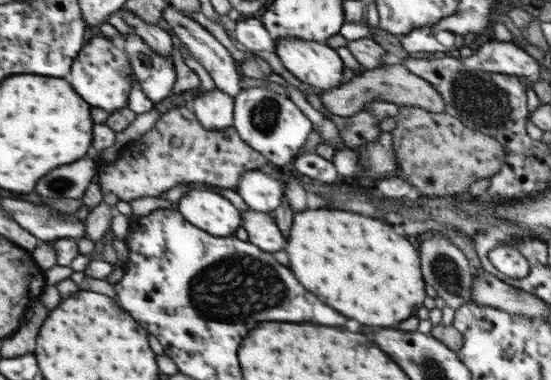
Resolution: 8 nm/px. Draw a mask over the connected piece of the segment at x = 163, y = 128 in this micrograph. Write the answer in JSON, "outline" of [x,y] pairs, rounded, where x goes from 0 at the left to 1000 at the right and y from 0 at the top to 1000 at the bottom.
{"outline":[[[319,282],[290,303],[281,332],[238,384],[234,418],[214,418],[209,429],[194,429],[180,442],[180,489],[187,511],[207,508],[216,526],[240,529],[260,518],[285,518],[325,484],[341,479],[372,479],[401,495],[432,500],[437,458],[450,447],[474,442],[488,426],[479,405],[443,374],[434,345],[419,329],[414,339],[383,342],[365,326],[352,289]]]}

